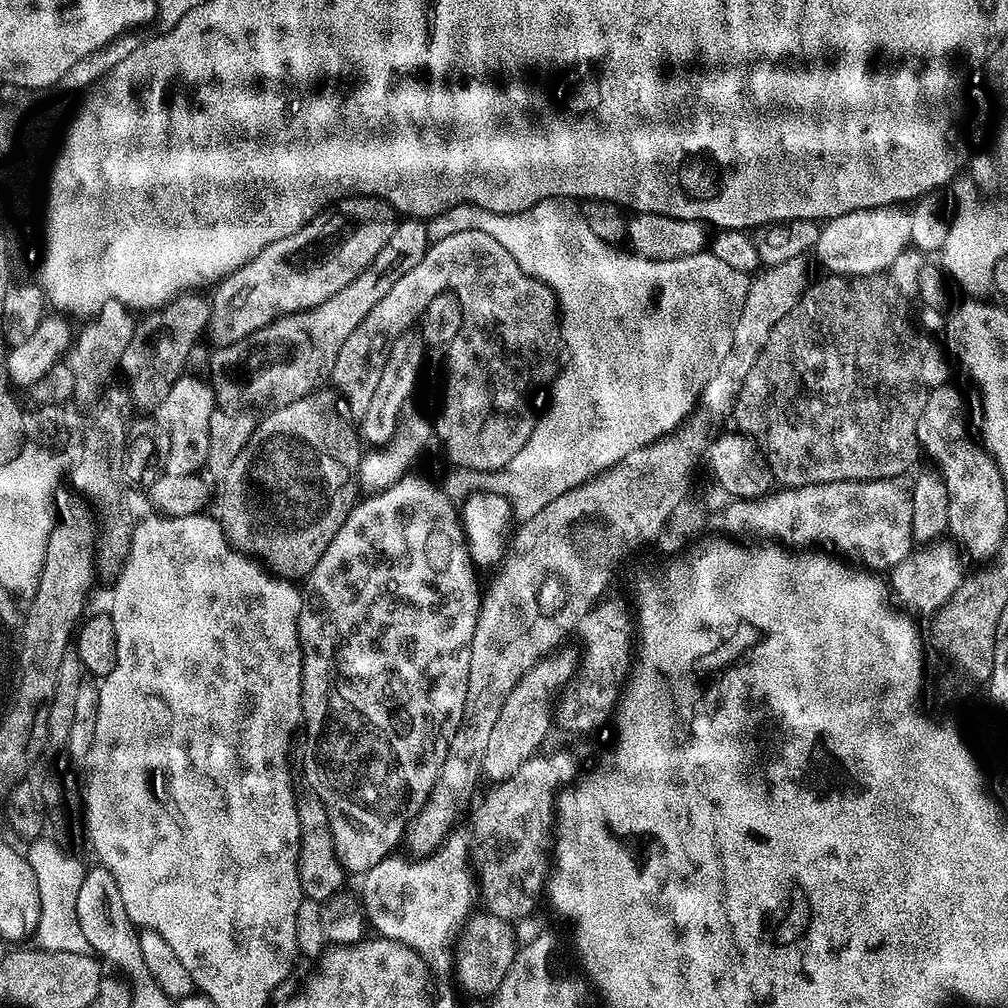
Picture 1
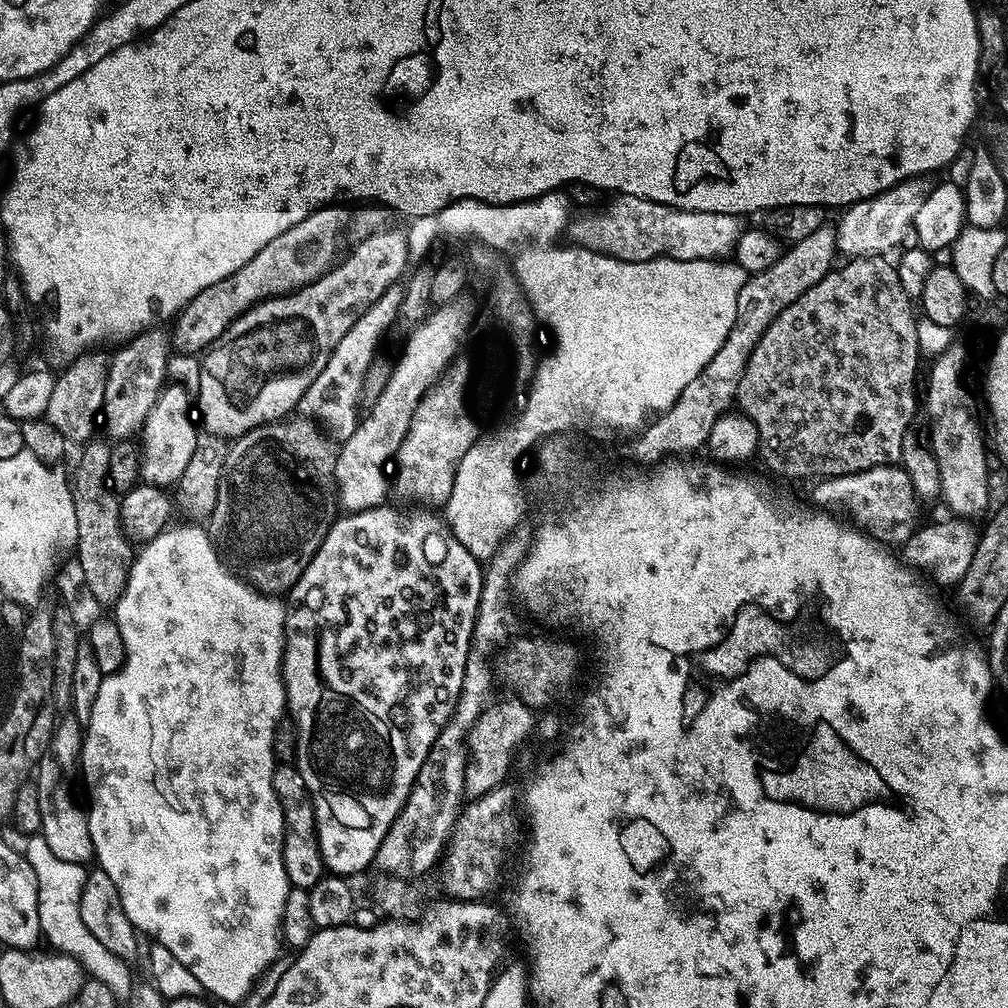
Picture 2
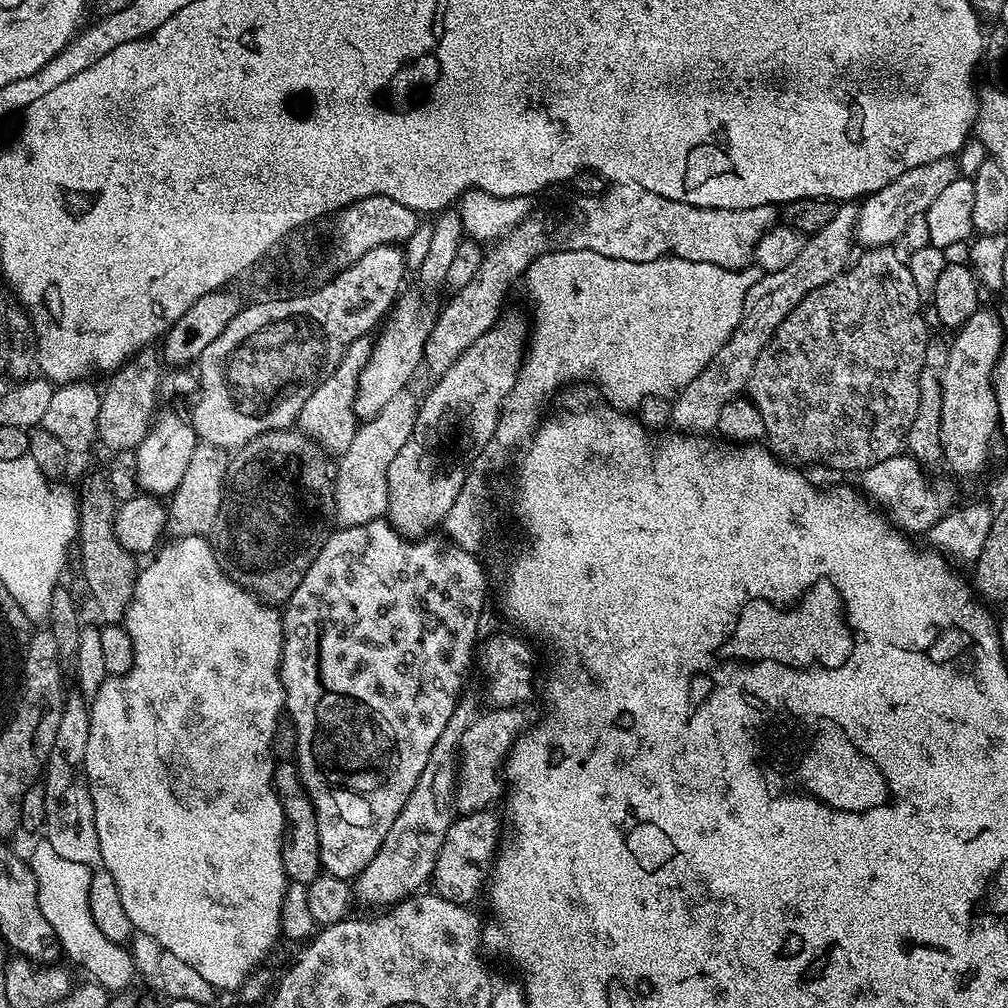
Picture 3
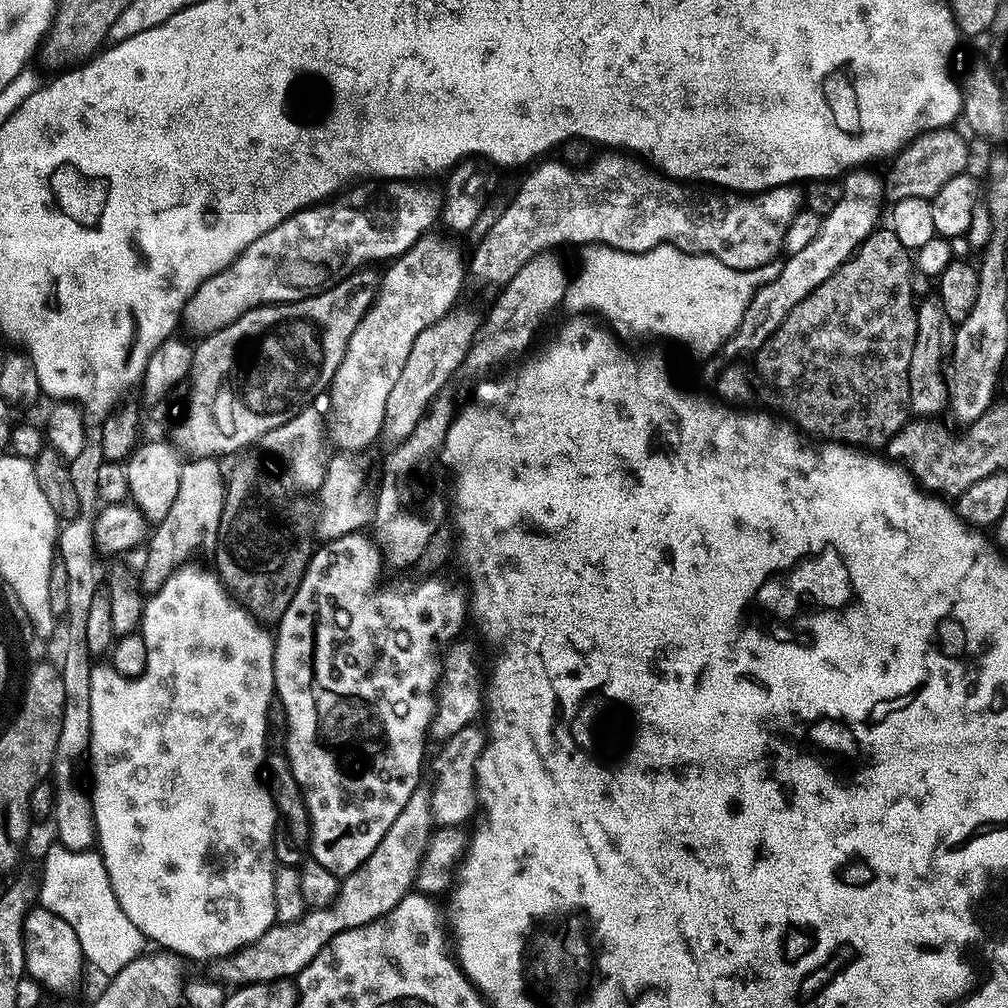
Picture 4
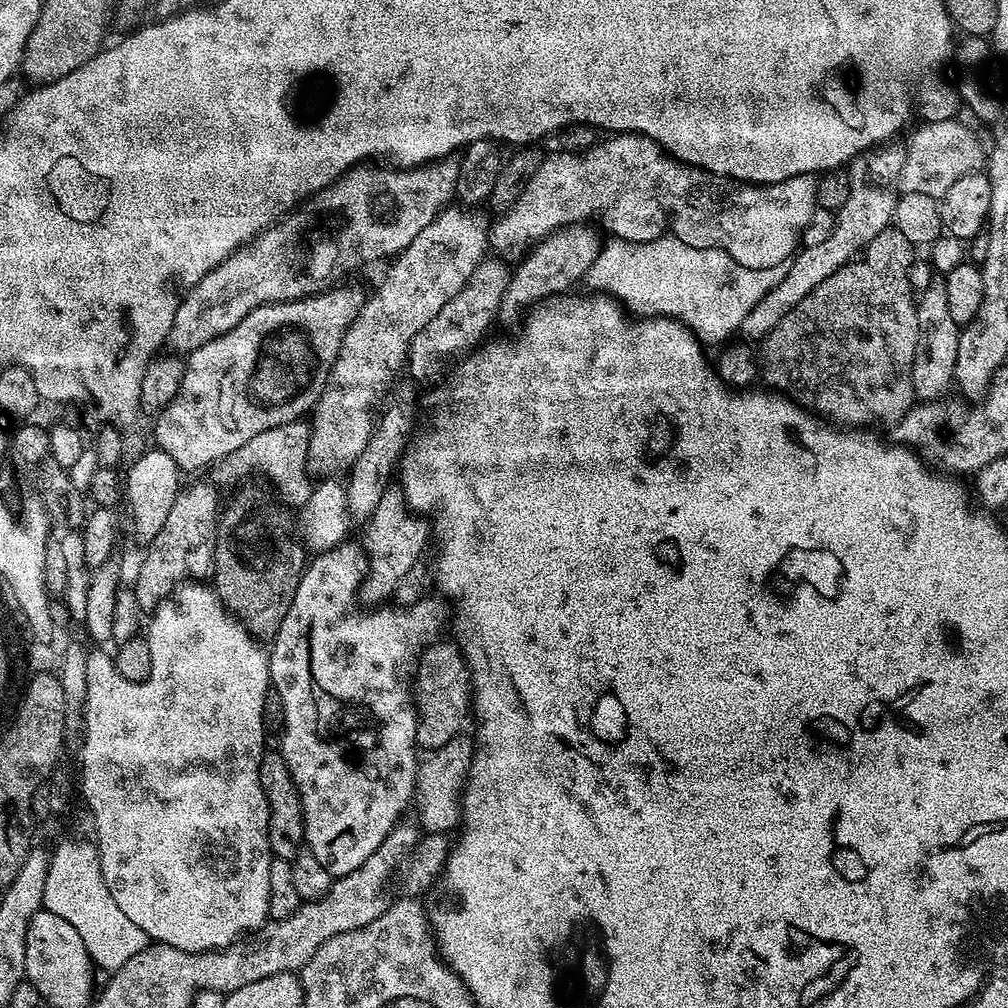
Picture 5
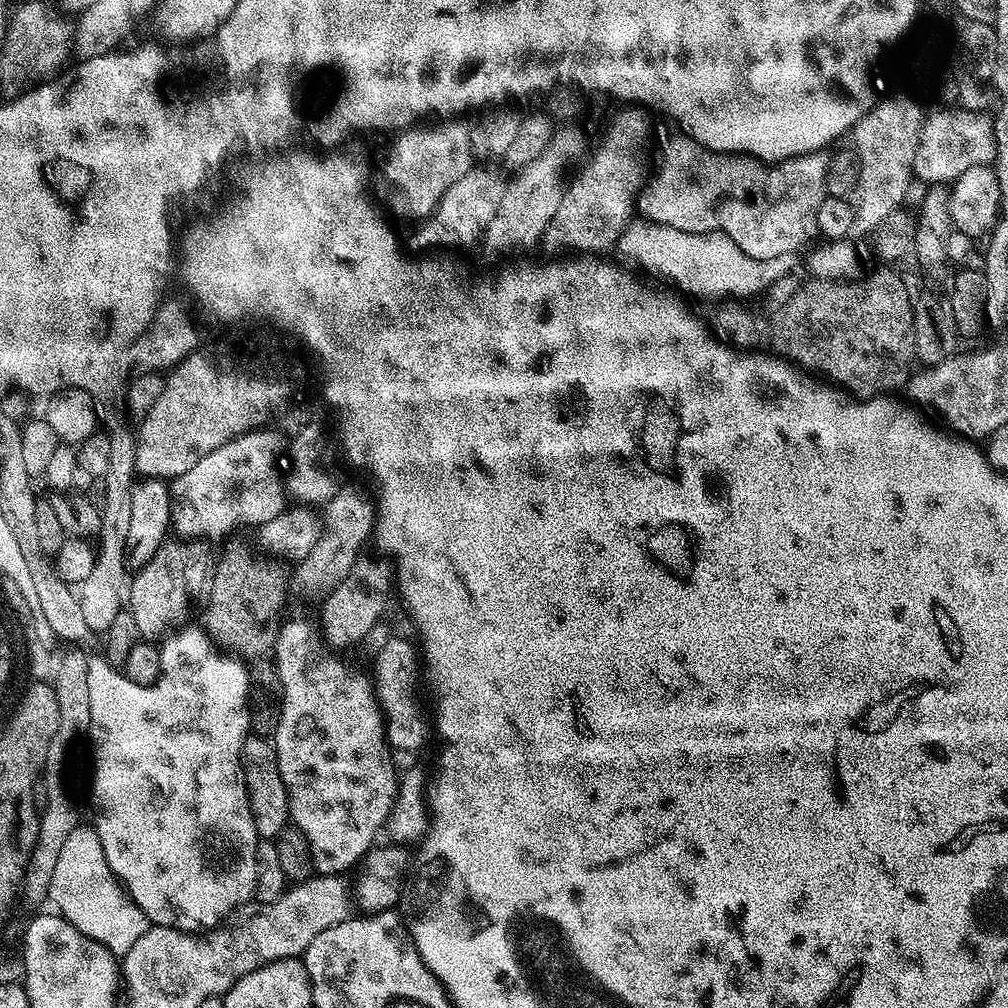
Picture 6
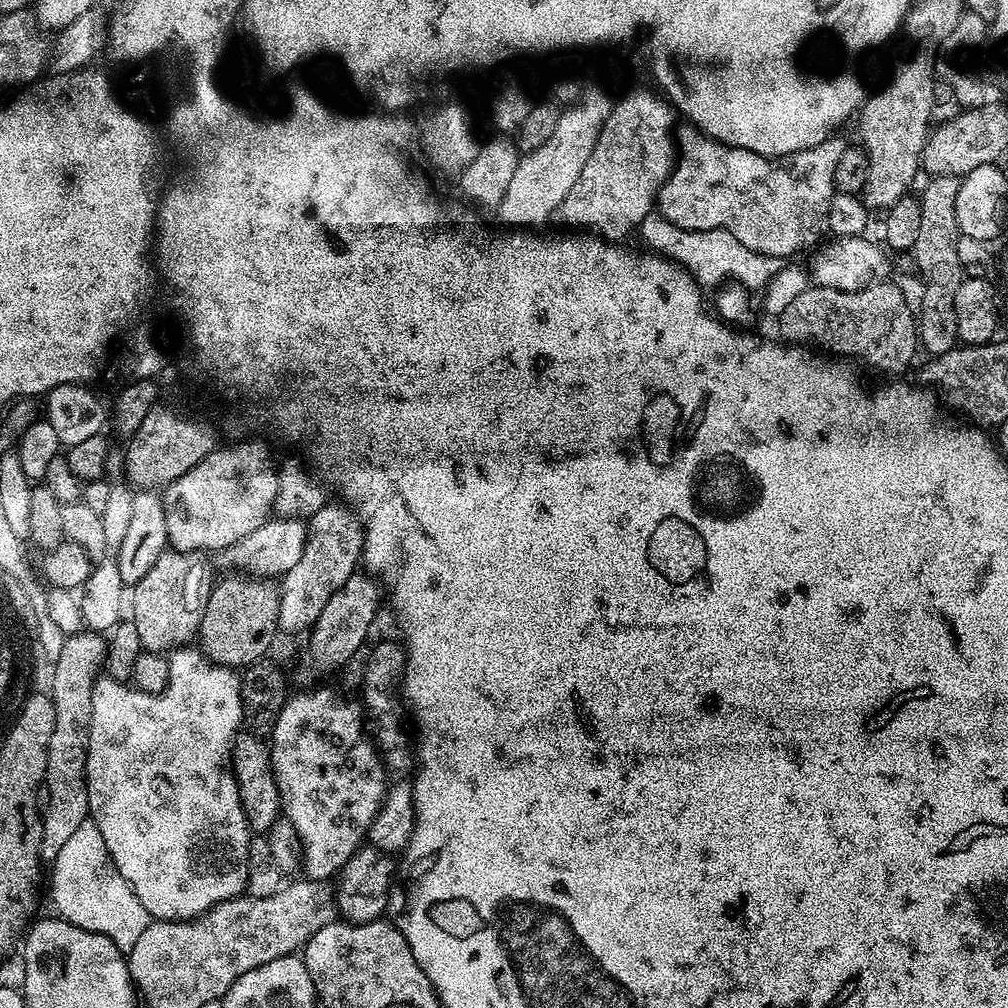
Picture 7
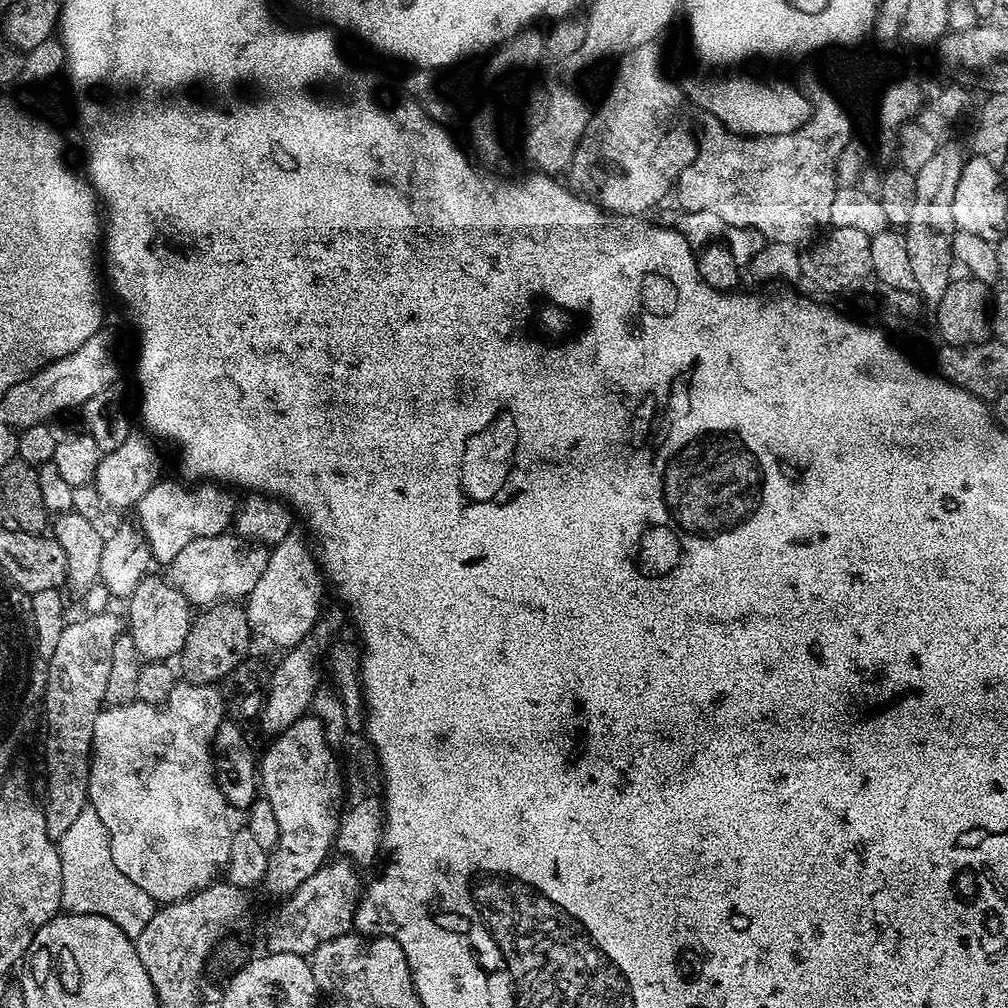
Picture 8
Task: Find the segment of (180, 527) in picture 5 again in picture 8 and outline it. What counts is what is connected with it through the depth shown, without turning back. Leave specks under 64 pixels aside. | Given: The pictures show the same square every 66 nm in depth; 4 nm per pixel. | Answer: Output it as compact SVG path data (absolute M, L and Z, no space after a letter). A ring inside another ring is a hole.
M149 574L138 586L132 597L127 601L130 617L130 635L136 640L137 652L145 661L171 661L171 656L179 657L184 650L184 643L194 619L193 605L175 588L172 581L163 575Z

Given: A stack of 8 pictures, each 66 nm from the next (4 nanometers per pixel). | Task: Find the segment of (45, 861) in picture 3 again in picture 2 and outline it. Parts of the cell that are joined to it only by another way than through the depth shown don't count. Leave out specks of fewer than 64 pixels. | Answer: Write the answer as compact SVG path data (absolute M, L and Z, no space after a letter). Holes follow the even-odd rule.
M43 834L29 835L26 855L30 866L34 870L34 878L38 882L38 922L43 939L49 940L57 953L72 955L83 965L85 973L93 980L105 980L112 989L131 989L134 983L132 972L125 961L119 956L110 954L90 930L86 930L86 922L82 922L80 913L80 899L82 886L86 875L85 865L74 862L64 862L50 850Z

